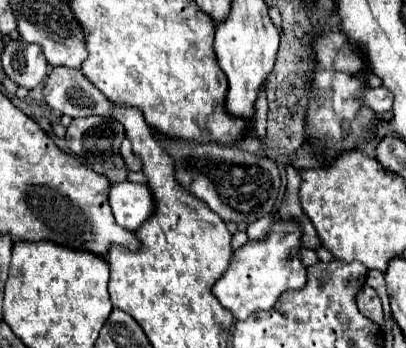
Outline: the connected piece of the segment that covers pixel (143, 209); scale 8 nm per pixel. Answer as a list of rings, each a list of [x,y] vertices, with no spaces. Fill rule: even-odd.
[[[114,183],[108,193],[114,219],[120,227],[134,231],[152,215],[152,193],[140,183]]]

